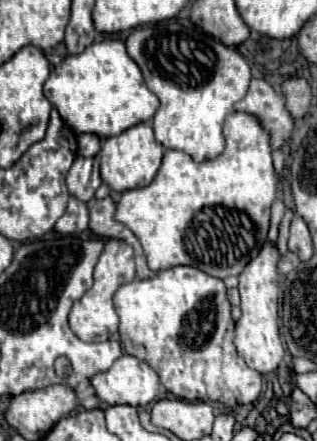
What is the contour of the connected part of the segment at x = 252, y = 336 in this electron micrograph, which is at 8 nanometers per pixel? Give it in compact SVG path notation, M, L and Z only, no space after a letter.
M265 242L263 250L253 258L245 270L239 274L239 294L241 294L241 318L237 320L235 328L235 346L237 352L243 354L249 368L267 374L277 370L283 360L283 344L279 338L278 310L279 310L279 272L277 272L279 252L275 242Z

